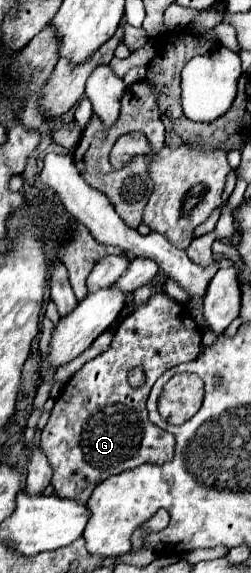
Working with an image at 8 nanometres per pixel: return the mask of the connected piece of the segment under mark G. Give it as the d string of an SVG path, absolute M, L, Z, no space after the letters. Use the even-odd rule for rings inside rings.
M165 292L153 294L143 308L137 308L131 316L123 318L121 324L115 330L111 346L99 354L97 358L89 360L61 390L57 396L47 426L41 430L39 444L43 452L47 454L51 466L53 466L53 478L51 484L55 488L55 496L63 498L75 498L85 496L83 492L93 490L97 484L101 484L111 474L121 474L125 470L137 468L141 464L163 464L173 458L175 440L169 432L161 430L159 426L151 424L147 418L147 396L155 380L169 368L181 362L191 362L201 354L201 330L193 316L189 314L189 308L185 304L175 302ZM135 366L141 366L147 374L147 382L141 388L131 388L127 382L127 372Z

